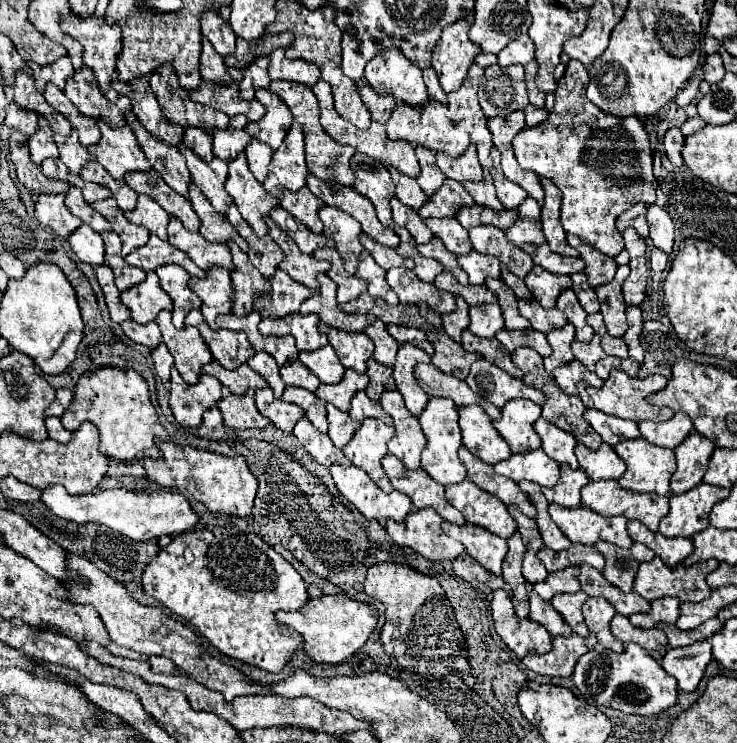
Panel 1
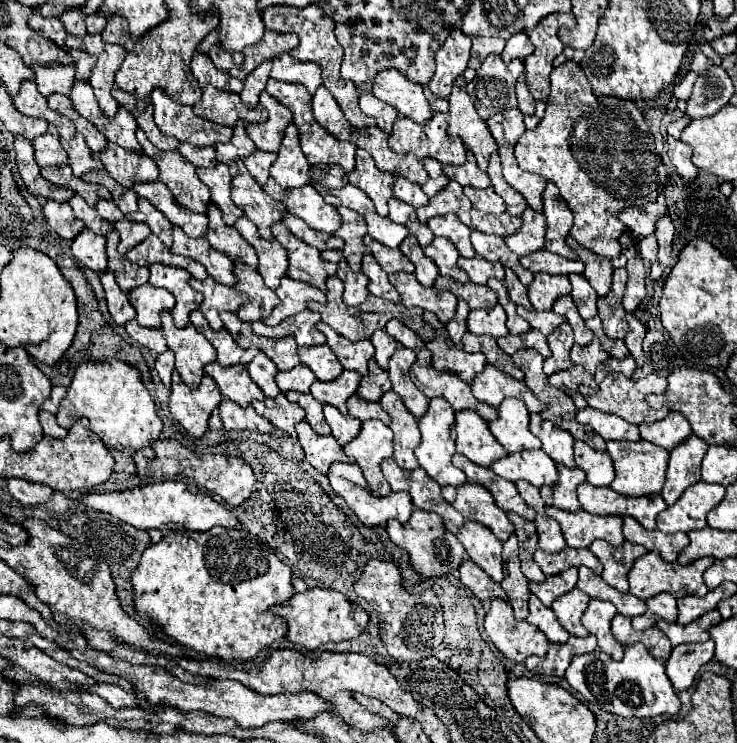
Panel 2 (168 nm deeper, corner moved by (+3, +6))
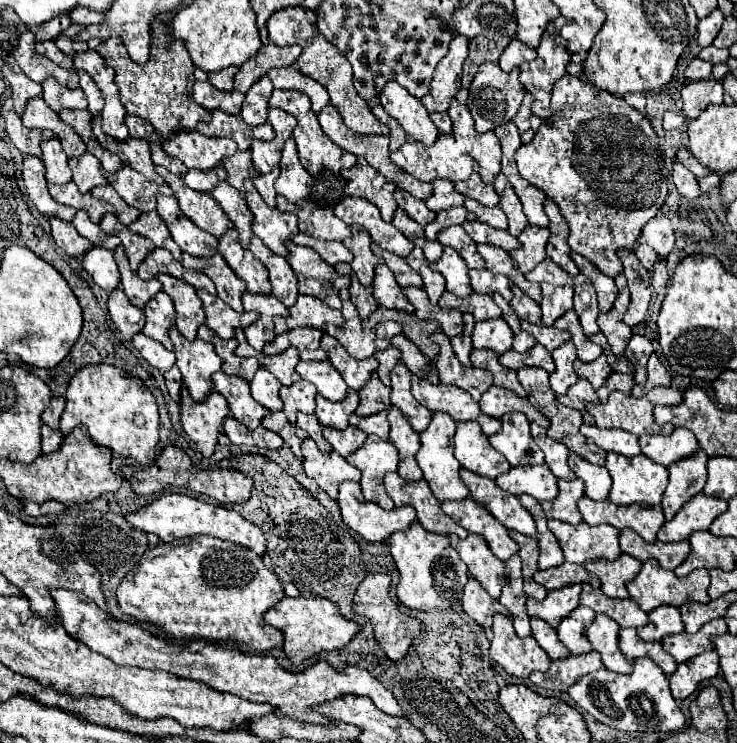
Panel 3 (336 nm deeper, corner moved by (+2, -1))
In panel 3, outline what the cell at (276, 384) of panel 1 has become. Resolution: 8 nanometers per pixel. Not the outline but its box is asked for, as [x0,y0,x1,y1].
[251,367,283,411]

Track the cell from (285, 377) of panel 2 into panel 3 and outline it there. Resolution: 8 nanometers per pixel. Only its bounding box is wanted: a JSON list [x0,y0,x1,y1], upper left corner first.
[279,379,317,423]

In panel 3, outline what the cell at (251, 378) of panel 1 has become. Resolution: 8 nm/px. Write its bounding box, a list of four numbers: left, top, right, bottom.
[213,371,269,429]

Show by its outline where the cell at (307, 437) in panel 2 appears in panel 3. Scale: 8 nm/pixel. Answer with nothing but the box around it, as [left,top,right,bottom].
[303,439,361,499]

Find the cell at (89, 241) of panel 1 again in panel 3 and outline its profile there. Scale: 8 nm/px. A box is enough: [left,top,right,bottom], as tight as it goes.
[81,247,119,291]

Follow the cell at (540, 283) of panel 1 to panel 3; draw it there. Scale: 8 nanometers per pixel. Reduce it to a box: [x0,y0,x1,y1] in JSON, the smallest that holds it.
[541,283,573,325]

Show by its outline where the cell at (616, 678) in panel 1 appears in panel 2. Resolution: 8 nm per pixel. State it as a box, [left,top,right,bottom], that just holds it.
[564,644,680,718]

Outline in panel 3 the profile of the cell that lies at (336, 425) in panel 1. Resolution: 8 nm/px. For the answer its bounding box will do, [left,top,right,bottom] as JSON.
[323,425,367,457]

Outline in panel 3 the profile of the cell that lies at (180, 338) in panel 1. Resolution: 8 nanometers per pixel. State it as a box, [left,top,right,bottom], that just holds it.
[169,327,223,401]

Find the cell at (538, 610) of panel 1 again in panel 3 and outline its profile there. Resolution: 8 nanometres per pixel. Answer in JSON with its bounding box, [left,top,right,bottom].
[531,619,569,661]

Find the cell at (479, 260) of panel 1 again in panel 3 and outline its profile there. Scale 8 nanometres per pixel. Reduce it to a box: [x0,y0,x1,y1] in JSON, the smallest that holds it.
[469,269,511,301]

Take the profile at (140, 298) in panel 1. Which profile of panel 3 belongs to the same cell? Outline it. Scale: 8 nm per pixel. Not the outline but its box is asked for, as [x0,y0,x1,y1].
[143,291,175,349]

